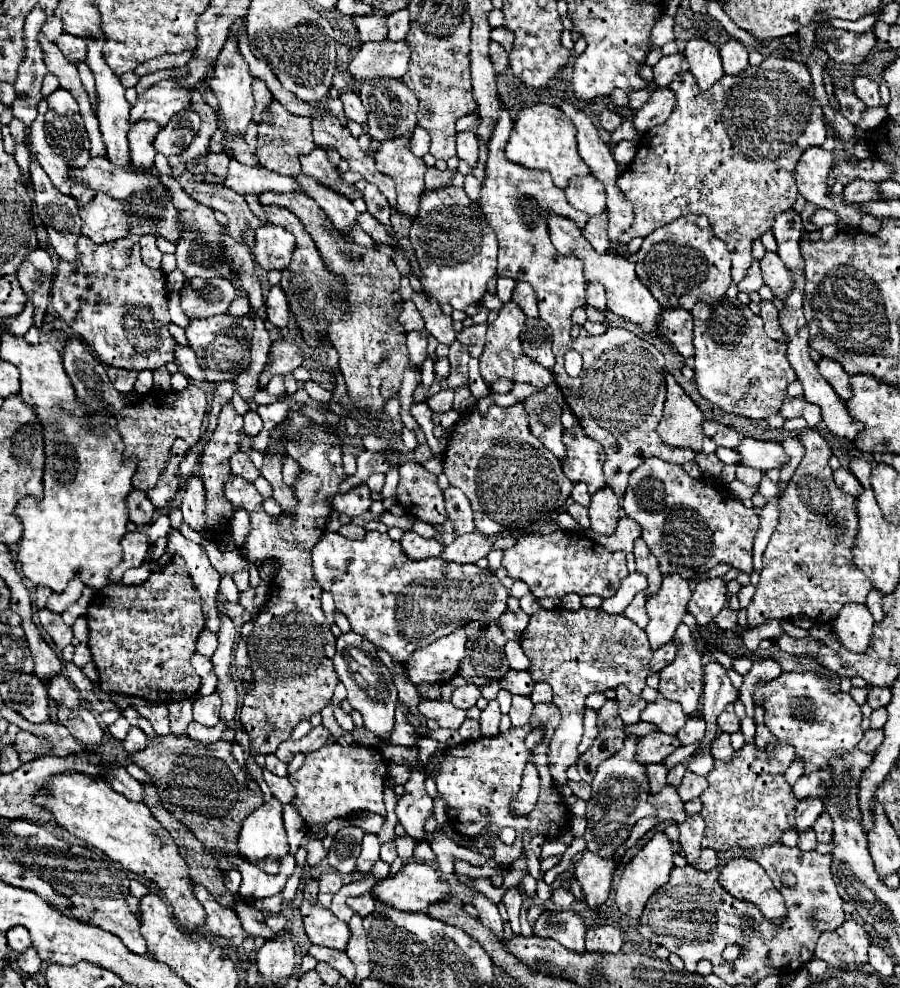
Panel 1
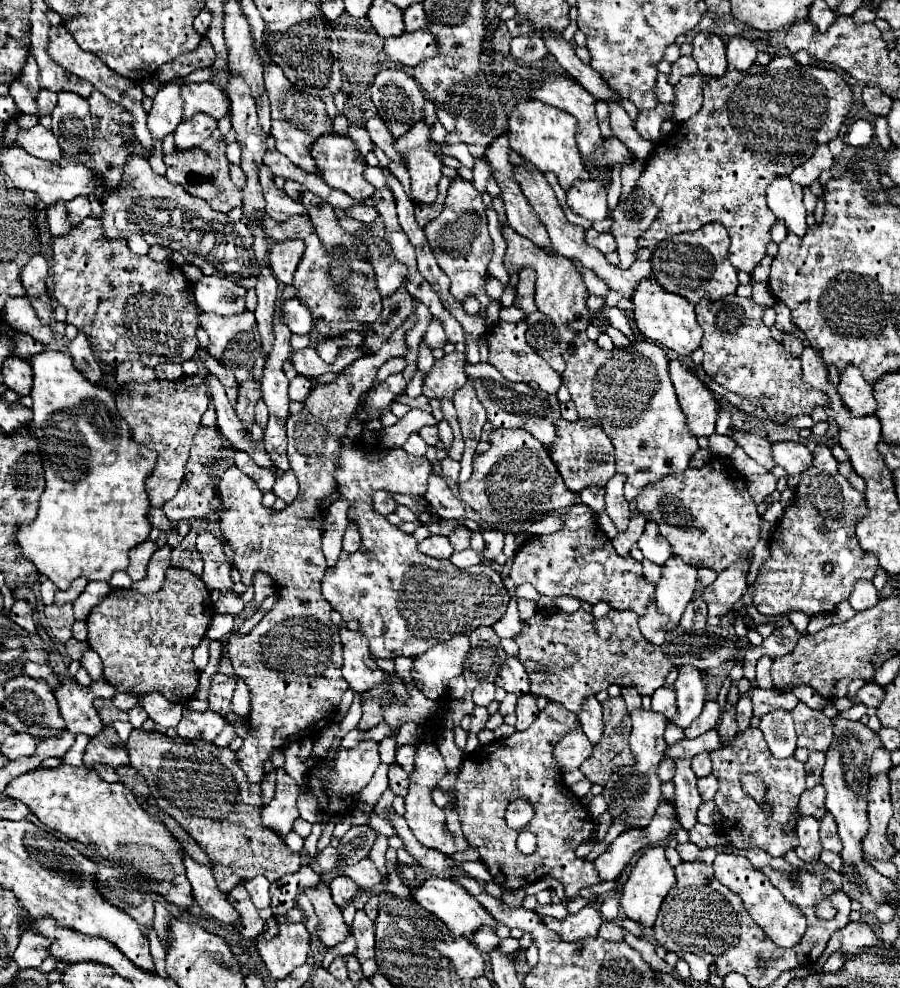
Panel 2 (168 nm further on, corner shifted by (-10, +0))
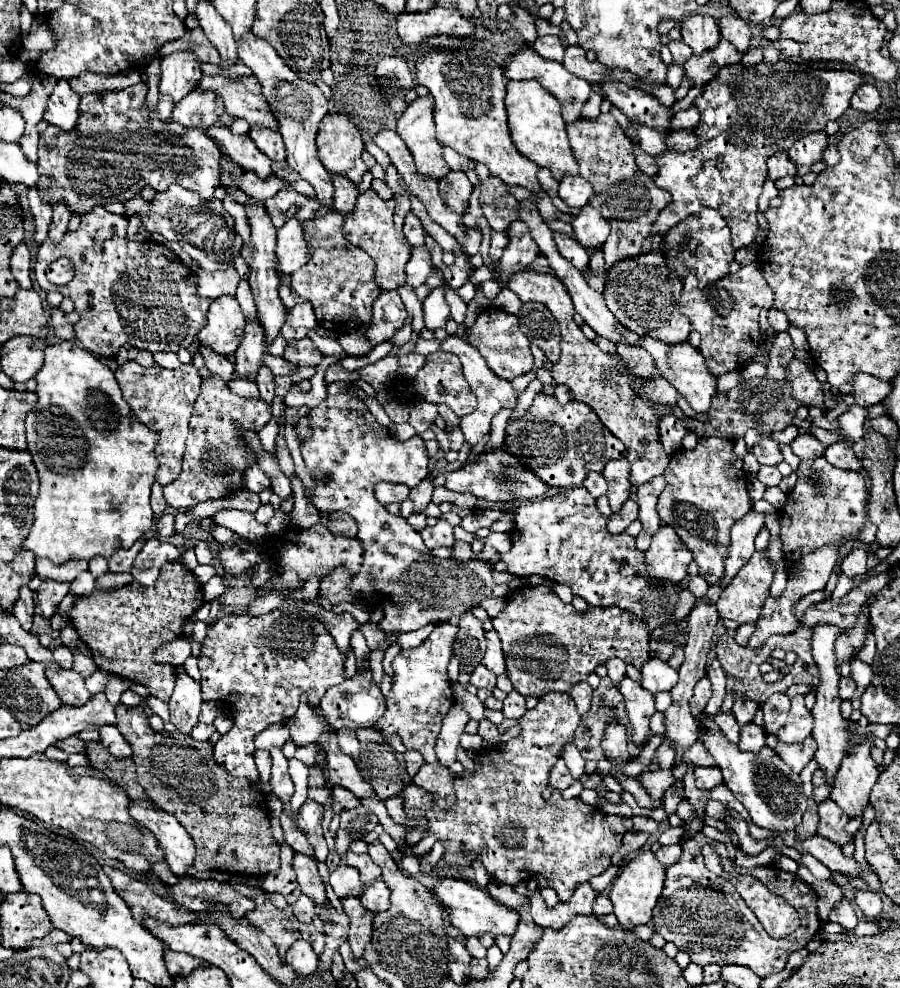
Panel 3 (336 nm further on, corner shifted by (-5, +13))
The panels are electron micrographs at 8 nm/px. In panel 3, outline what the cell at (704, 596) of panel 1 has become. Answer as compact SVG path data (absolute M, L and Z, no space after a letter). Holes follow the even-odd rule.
M758 512L746 514L740 522L736 522L736 526L732 526L732 542L724 558L724 576L718 580L720 588L726 588L744 562L748 562L748 558L754 554L754 538L762 526L764 514Z

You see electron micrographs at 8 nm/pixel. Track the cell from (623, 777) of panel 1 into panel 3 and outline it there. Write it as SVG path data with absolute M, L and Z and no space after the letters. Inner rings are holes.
M628 676L624 678L624 682L620 682L618 690L622 692L624 700L626 700L626 712L632 724L632 734L634 742L638 746L644 746L644 742L648 742L652 730L650 730L650 718L656 712L654 706L654 696L648 694L648 690L644 690L640 684L632 682Z

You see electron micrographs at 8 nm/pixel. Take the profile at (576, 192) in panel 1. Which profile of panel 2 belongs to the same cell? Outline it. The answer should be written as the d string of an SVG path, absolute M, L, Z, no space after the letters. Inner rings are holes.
M577 181L567 193L569 207L589 219L589 221L601 221L607 217L607 189L599 181Z

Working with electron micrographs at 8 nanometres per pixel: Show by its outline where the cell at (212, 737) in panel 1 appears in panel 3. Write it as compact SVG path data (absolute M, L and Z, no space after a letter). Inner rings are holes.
M176 668L176 686L174 686L174 694L168 702L170 706L170 722L174 724L176 730L190 734L194 730L194 726L200 722L200 710L202 710L202 690L200 684L194 682L186 670Z

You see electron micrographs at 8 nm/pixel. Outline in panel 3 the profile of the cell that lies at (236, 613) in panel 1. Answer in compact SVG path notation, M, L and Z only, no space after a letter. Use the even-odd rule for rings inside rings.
M198 540L198 544L196 544L194 552L196 556L198 556L198 564L214 564L214 552L212 552L212 548L210 548L210 542L208 542L208 540Z

